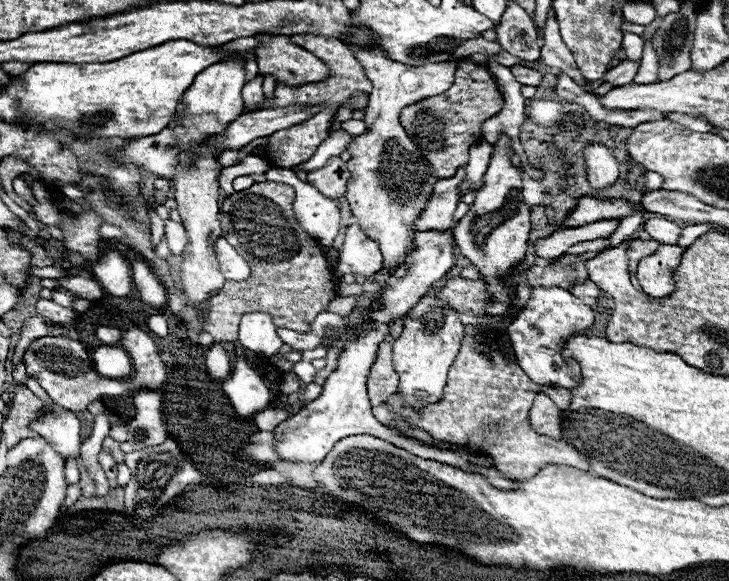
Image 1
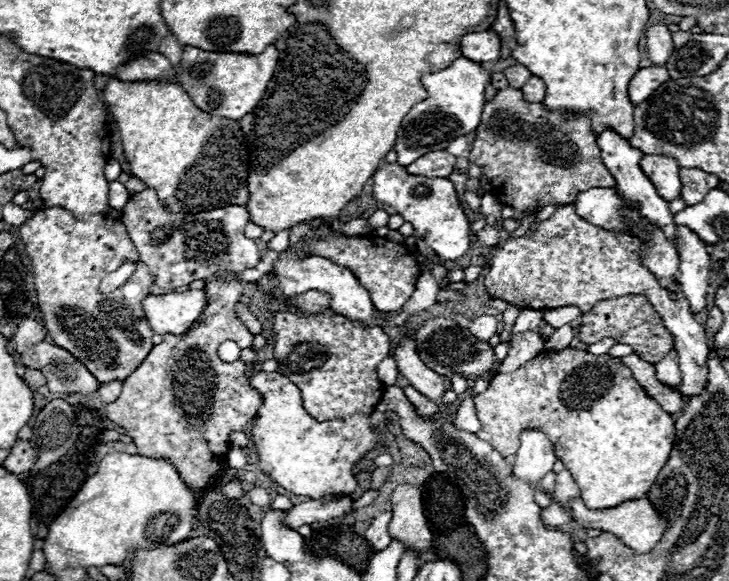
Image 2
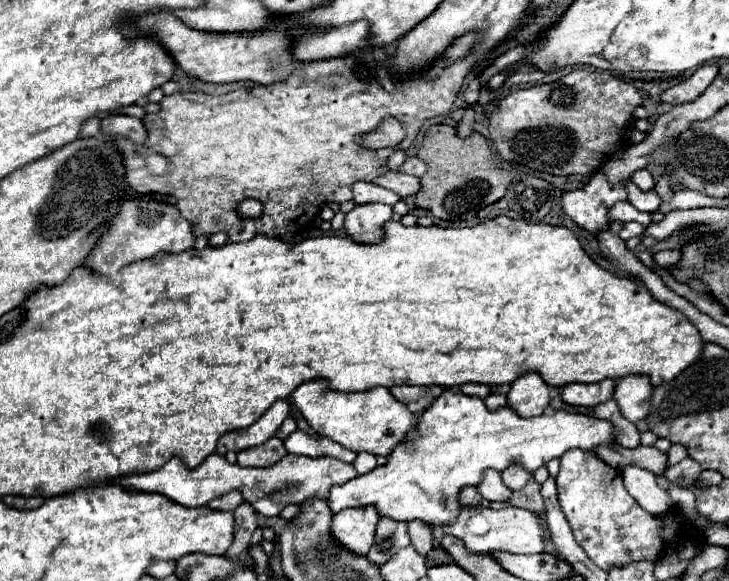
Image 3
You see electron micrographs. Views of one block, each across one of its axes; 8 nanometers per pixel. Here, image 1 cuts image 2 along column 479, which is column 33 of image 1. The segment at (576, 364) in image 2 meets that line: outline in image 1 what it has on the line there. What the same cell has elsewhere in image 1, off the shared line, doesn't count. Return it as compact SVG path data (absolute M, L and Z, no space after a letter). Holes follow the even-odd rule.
M20 386L14 396L12 396L12 404L10 410L6 414L6 422L2 426L4 432L4 440L8 444L8 448L16 446L22 438L28 436L38 436L36 432L32 432L28 428L28 424L38 416L38 412L44 408L44 404L26 388Z

